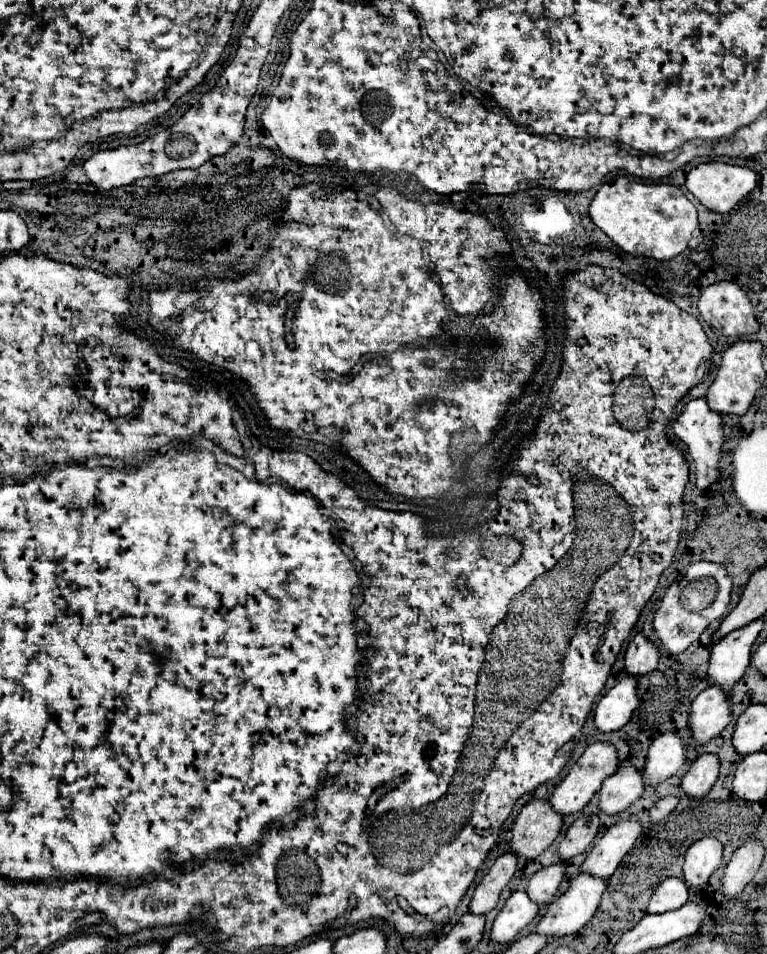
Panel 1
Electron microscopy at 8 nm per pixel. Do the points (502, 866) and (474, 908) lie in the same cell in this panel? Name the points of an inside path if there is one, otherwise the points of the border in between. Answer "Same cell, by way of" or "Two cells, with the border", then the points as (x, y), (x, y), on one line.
Same cell, by way of (492, 885)

